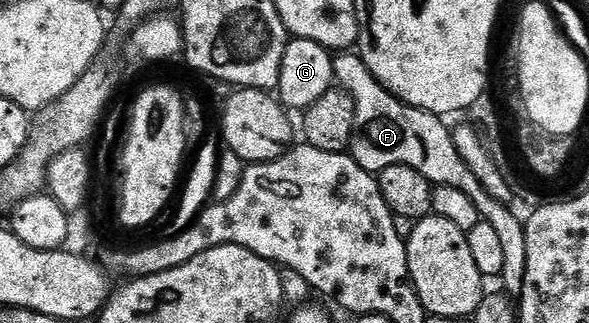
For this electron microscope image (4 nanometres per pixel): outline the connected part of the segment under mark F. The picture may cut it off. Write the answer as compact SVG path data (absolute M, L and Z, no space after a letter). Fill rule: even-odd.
M344 50L332 61L332 75L335 83L354 98L354 134L350 155L362 170L379 174L386 166L410 166L410 170L418 170L422 178L426 178L433 186L454 186L454 190L462 190L478 206L481 220L490 222L498 233L498 243L502 246L502 274L499 283L504 283L503 291L509 297L519 298L526 278L526 234L525 221L519 220L511 212L509 205L491 197L483 188L478 178L471 173L470 167L458 154L454 146L453 129L444 124L441 117L433 112L418 110L409 104L403 104L398 97L390 94L370 74L359 54L352 50Z

